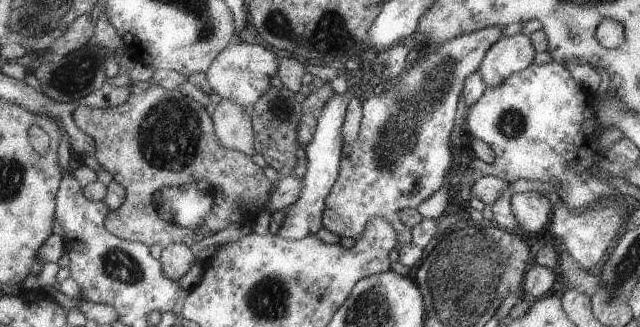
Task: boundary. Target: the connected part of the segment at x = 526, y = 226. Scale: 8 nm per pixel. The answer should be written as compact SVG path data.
M521 191L511 198L519 230L524 235L535 236L552 219L554 204L542 191Z

